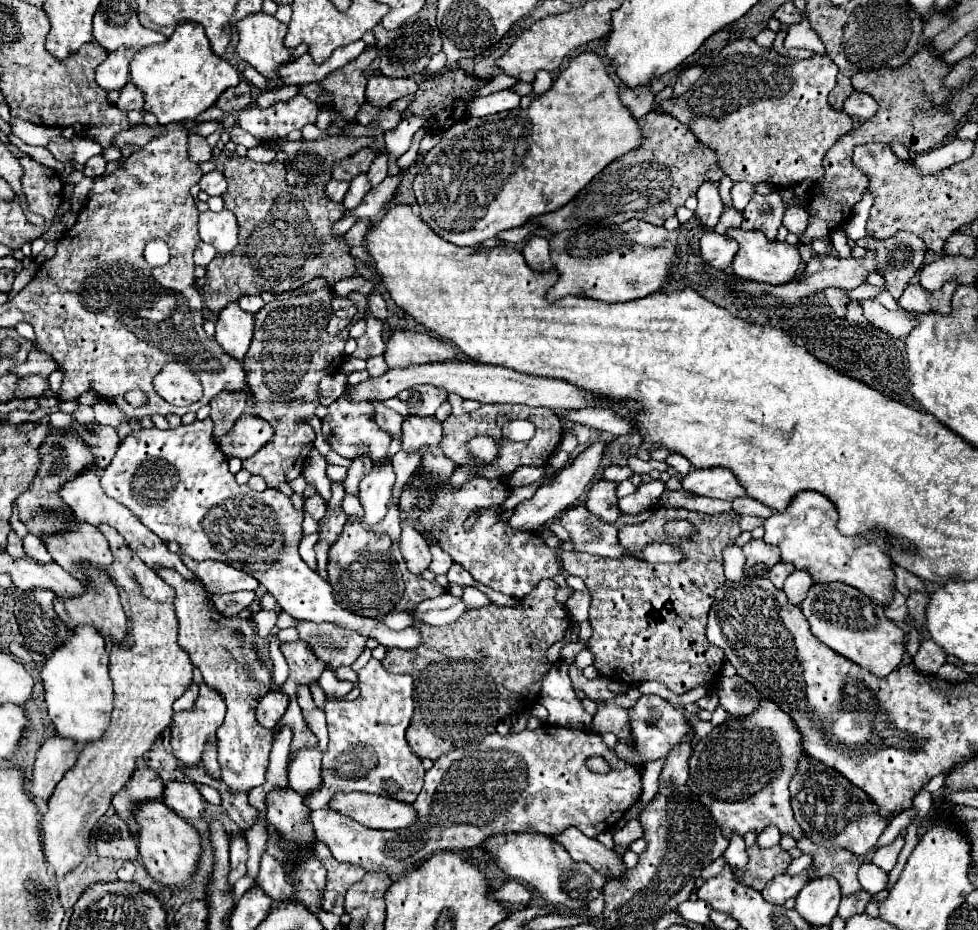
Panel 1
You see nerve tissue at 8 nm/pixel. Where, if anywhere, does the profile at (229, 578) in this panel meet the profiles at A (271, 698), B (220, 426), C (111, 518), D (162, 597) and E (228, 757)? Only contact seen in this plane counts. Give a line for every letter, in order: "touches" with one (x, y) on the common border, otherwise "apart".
A: apart
B: apart
C: touches (185, 566)
D: apart
E: touches (203, 586)

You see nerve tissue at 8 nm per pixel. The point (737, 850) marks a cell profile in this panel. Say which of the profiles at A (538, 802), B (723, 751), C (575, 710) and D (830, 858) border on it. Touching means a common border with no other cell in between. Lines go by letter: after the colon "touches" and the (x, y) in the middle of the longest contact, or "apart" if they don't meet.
A: apart
B: touches (737, 833)
C: apart
D: apart

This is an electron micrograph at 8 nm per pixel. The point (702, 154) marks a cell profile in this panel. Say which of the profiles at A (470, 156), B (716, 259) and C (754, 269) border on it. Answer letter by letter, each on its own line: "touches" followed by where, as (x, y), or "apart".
A: touches (595, 176)
B: apart
C: apart

